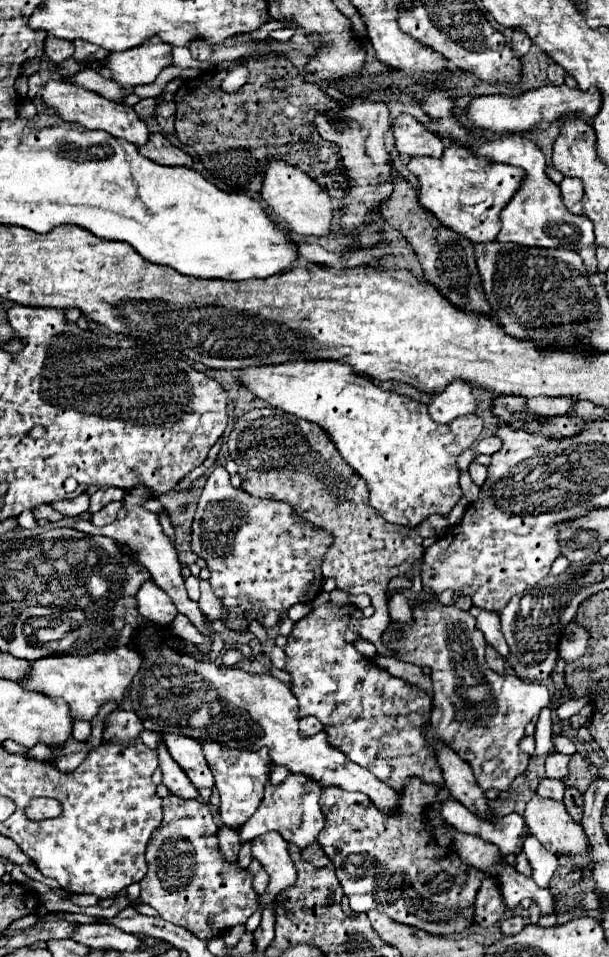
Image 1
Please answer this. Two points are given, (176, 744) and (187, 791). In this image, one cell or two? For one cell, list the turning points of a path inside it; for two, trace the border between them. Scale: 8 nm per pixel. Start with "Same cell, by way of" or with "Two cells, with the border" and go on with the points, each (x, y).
Two cells, with the border (159, 742), (165, 745), (169, 756), (172, 756), (173, 762), (185, 772), (185, 776), (188, 776), (194, 787), (199, 790)

